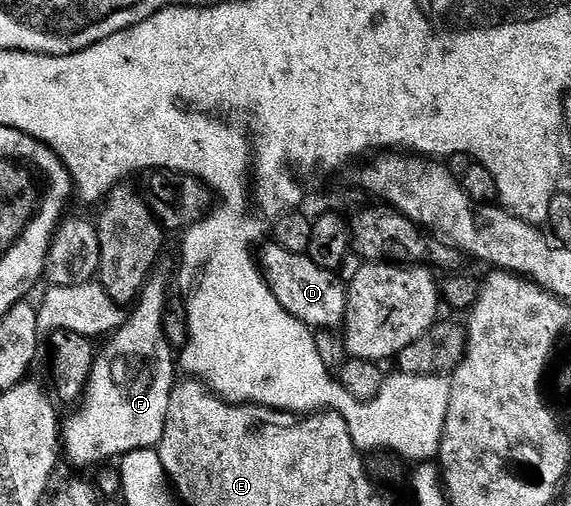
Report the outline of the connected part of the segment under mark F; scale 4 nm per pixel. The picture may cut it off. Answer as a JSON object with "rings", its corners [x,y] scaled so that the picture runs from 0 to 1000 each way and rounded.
{"rings":[[[264,542],[256,565],[249,569],[247,583],[233,601],[235,617],[228,615],[215,644],[191,664],[193,680],[180,694],[177,688],[170,696],[151,779],[144,783],[135,806],[138,812],[123,830],[114,830],[112,899],[137,923],[158,923],[163,915],[179,919],[187,911],[205,909],[228,891],[270,887],[284,872],[294,800],[308,763],[308,694],[298,684],[287,650],[294,581],[291,583],[291,551],[277,542]]]}

